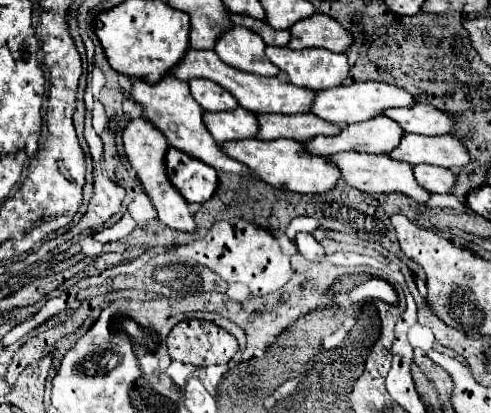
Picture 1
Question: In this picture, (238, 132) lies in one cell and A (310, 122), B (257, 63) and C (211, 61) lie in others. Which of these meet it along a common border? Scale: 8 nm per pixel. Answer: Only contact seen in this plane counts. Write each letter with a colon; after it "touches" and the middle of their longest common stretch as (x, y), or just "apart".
A: touches (257, 125)
B: apart
C: touches (247, 109)

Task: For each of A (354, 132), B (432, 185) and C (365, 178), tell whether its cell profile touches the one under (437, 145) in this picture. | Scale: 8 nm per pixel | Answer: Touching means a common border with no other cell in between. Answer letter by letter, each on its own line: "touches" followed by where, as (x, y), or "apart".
A: touches (396, 145)
B: touches (432, 165)
C: touches (399, 160)

